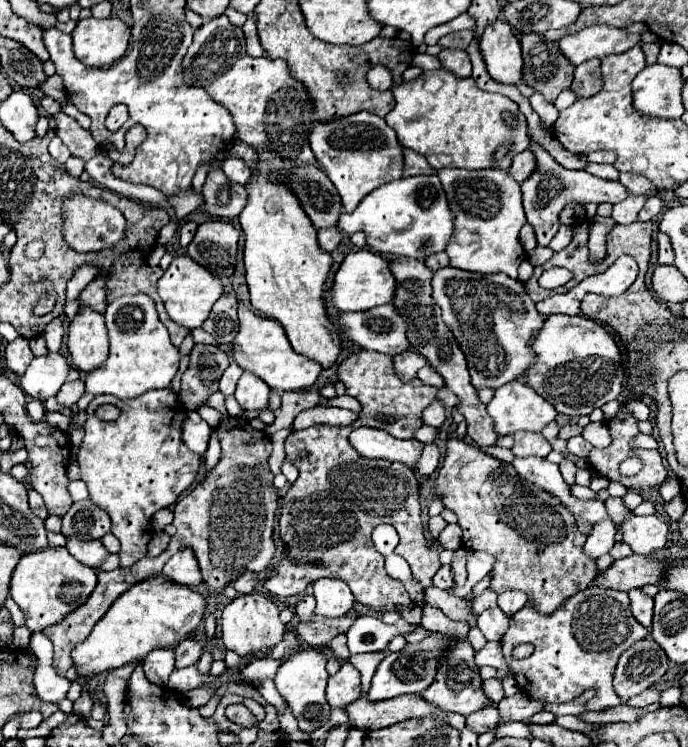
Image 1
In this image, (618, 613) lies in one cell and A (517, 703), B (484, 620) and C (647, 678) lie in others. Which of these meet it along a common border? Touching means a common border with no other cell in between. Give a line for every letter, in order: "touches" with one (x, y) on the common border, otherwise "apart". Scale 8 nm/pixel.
A: touches (532, 696)
B: touches (507, 629)
C: touches (617, 663)

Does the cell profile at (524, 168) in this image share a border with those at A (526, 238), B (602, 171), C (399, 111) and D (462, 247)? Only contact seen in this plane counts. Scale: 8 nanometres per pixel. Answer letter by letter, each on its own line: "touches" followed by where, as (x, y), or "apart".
A: apart
B: apart
C: touches (516, 155)
D: touches (513, 177)

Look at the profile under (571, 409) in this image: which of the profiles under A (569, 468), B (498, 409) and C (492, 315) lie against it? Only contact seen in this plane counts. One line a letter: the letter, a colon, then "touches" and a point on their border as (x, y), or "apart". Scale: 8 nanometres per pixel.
A: apart
B: touches (540, 395)
C: touches (533, 349)

